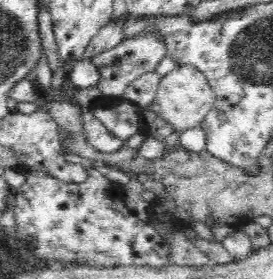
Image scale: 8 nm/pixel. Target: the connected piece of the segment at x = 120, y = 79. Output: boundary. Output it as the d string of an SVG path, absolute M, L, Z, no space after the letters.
M148 34L146 38L132 38L119 43L114 50L96 56L94 64L100 71L102 80L97 84L98 90L105 96L123 97L128 85L139 76L147 72L154 72L162 57L167 54L166 48L160 38L155 34Z

